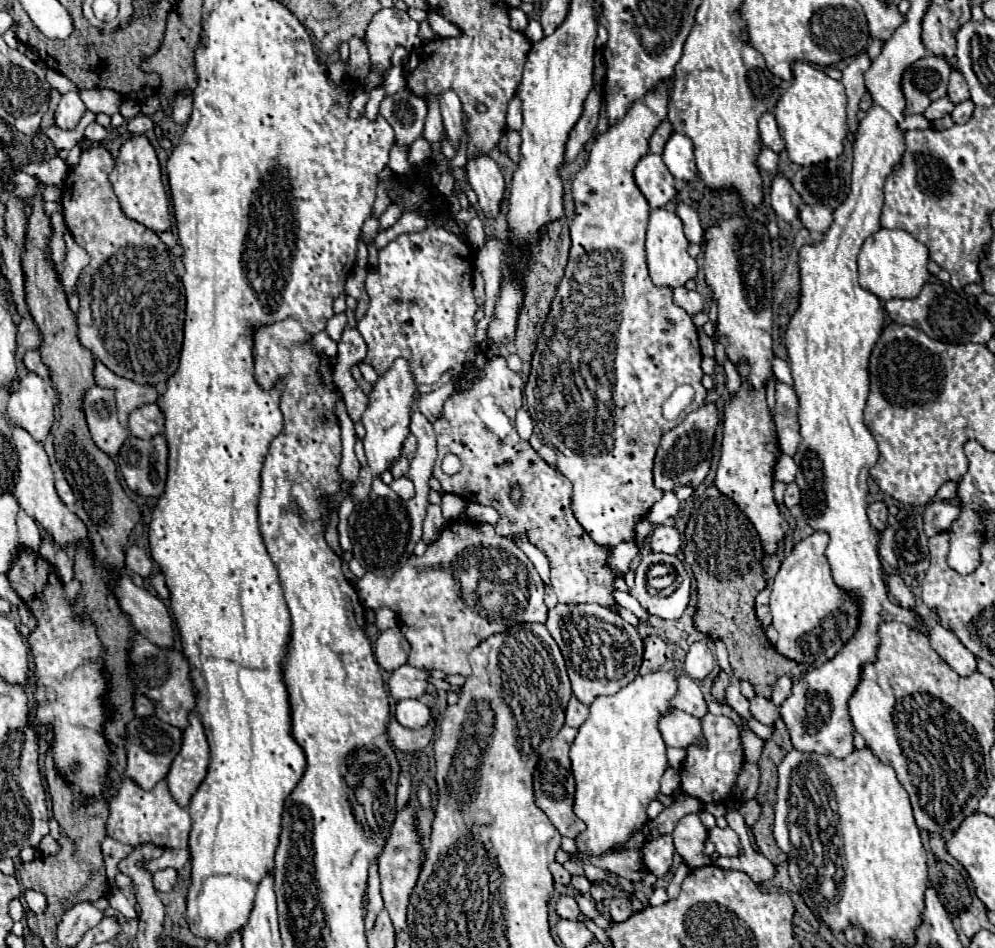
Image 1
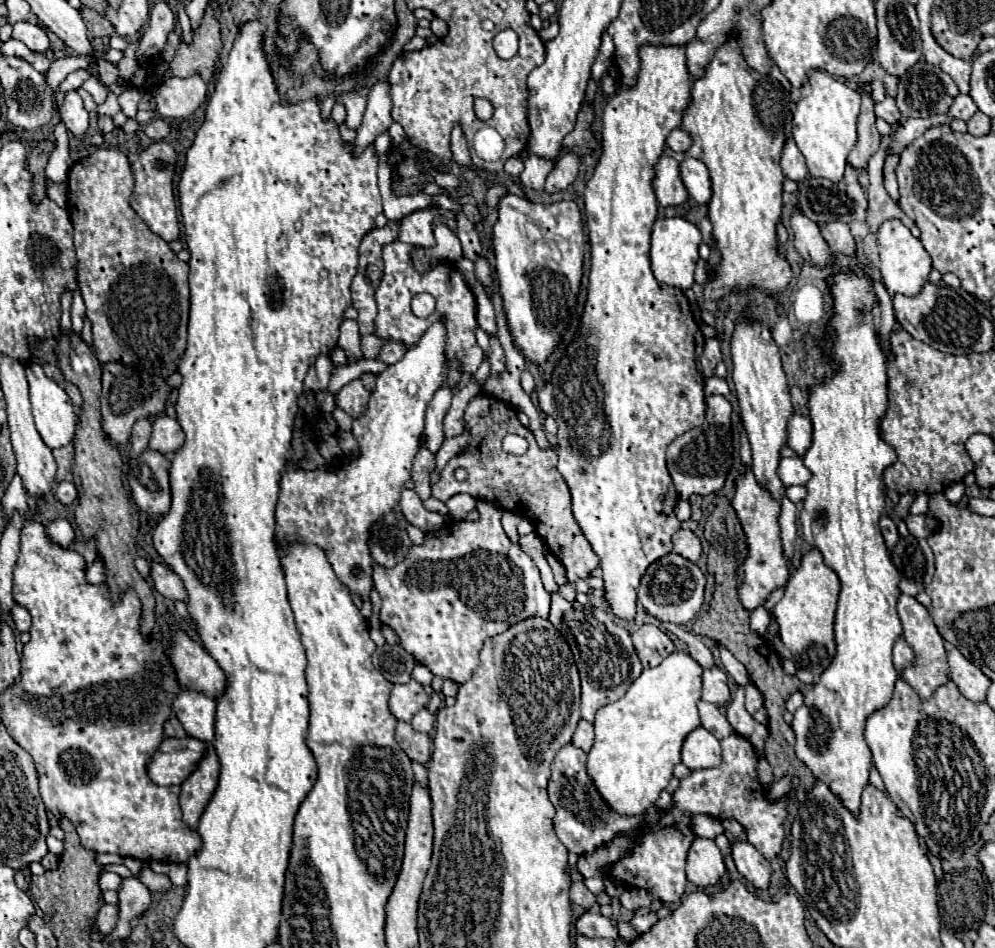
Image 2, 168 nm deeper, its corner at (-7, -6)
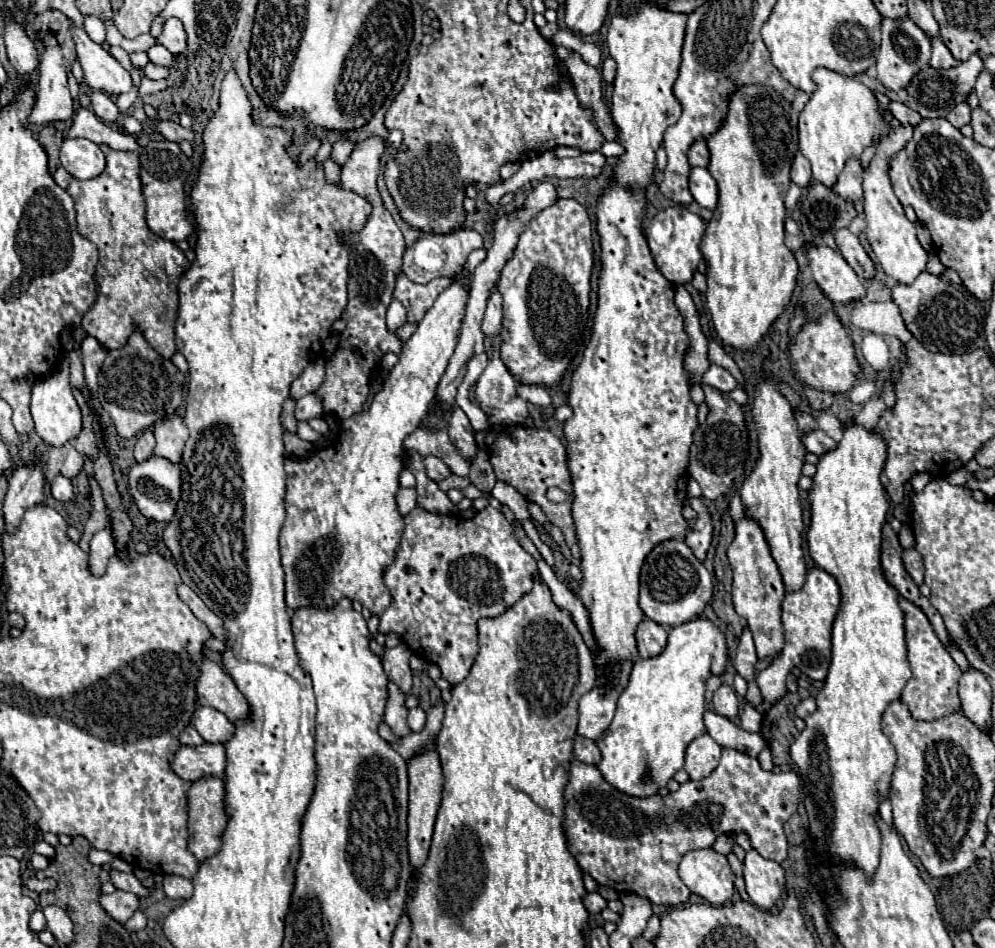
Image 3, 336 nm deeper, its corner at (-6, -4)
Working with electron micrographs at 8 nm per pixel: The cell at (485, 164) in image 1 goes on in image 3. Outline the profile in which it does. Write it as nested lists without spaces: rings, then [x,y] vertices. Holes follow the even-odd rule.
[[[557,199],[551,207],[537,213],[523,231],[523,243],[517,243],[511,259],[507,259],[499,291],[503,295],[503,325],[501,325],[501,359],[509,371],[523,383],[555,385],[561,381],[569,361],[583,343],[589,319],[589,279],[593,269],[591,221],[581,203],[575,199]]]

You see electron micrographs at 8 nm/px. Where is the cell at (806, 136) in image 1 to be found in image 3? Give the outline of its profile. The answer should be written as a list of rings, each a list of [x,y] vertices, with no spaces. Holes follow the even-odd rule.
[[[819,67],[813,73],[813,81],[817,89],[799,115],[799,149],[813,167],[813,179],[825,187],[833,187],[845,161],[849,157],[859,157],[863,149],[871,145],[875,133],[887,135],[889,125],[879,119],[873,91],[857,79]]]

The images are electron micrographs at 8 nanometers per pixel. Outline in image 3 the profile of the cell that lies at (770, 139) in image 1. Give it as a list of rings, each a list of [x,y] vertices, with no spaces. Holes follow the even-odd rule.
[[[797,153],[791,165],[791,181],[799,187],[807,187],[811,183],[811,165],[809,161],[803,157],[803,153]]]

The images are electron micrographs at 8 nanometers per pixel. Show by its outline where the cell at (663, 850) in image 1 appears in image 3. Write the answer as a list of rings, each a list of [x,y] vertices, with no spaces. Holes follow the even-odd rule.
[[[725,747],[717,769],[709,777],[699,781],[689,779],[669,797],[673,799],[673,807],[671,813],[665,813],[665,797],[653,795],[645,799],[635,799],[625,793],[621,795],[603,779],[603,775],[595,765],[573,759],[569,765],[569,779],[565,785],[565,819],[563,819],[563,831],[567,835],[567,847],[571,855],[577,859],[581,869],[591,873],[591,877],[599,885],[607,885],[617,893],[637,893],[657,905],[681,905],[689,899],[691,891],[677,873],[679,861],[687,851],[711,847],[715,837],[721,833],[745,831],[751,839],[753,849],[761,857],[777,863],[781,863],[787,857],[789,845],[785,839],[783,825],[797,811],[801,799],[799,775],[795,771],[785,771],[777,775],[771,771],[763,771],[757,759],[737,749]]]

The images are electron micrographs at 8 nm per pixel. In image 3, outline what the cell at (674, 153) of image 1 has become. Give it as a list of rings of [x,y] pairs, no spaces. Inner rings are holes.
[[[693,167],[689,173],[689,191],[693,199],[707,209],[715,209],[717,205],[717,183],[705,167]]]

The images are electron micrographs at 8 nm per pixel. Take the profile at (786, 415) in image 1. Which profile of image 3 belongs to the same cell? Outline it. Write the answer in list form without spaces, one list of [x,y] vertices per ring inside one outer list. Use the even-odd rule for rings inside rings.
[[[821,429],[803,433],[803,435],[801,435],[801,441],[803,441],[805,449],[807,449],[809,453],[815,453],[815,455],[823,455],[825,451],[837,447],[837,443],[835,443],[825,431],[821,431]]]

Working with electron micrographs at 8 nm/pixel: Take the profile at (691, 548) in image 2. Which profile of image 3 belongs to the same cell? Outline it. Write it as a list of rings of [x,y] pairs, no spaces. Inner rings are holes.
[[[688,498],[685,505],[691,505],[691,508],[697,513],[697,523],[687,531],[685,543],[687,543],[687,547],[691,547],[693,555],[699,561],[703,561],[707,555],[707,549],[711,545],[713,523],[711,523],[711,517],[707,513],[707,507],[703,505],[703,498]]]

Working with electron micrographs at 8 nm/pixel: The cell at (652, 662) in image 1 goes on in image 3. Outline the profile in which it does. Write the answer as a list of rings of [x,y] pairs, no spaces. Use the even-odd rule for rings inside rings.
[[[645,619],[639,623],[637,627],[637,651],[641,659],[649,659],[655,657],[663,651],[663,647],[667,645],[667,631],[665,627],[661,627],[659,623]]]

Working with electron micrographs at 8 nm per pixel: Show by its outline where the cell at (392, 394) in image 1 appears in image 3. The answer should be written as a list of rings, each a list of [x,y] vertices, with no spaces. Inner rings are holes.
[[[453,281],[453,285],[449,285],[425,313],[413,337],[403,345],[399,363],[389,371],[389,377],[385,379],[383,389],[375,395],[371,407],[345,419],[341,423],[339,439],[335,439],[331,445],[313,451],[307,459],[285,459],[287,517],[281,527],[279,545],[281,565],[285,569],[285,601],[289,609],[297,609],[303,605],[333,607],[341,597],[359,601],[373,615],[381,615],[389,607],[391,595],[389,589],[383,585],[383,571],[385,563],[393,559],[393,551],[405,529],[395,501],[395,495],[401,487],[399,475],[405,469],[403,443],[407,435],[419,427],[423,415],[427,415],[431,403],[435,401],[435,389],[457,345],[467,299],[469,291],[461,285],[461,281]]]

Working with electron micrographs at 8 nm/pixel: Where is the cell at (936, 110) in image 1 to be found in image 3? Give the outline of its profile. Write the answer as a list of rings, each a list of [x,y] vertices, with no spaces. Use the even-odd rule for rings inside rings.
[[[909,123],[893,129],[885,139],[879,141],[877,145],[877,153],[873,157],[873,161],[869,163],[865,177],[863,177],[863,191],[865,191],[865,221],[867,221],[867,241],[879,261],[879,265],[883,267],[883,271],[895,279],[897,283],[913,283],[915,277],[925,271],[925,263],[927,263],[927,253],[921,247],[921,243],[915,237],[915,227],[913,223],[905,217],[905,211],[899,203],[899,199],[893,193],[889,175],[887,175],[887,167],[891,163],[891,159],[909,143],[913,135],[913,127]]]

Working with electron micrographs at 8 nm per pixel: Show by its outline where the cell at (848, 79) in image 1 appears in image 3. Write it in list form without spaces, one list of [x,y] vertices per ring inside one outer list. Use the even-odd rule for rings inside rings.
[[[859,159],[847,161],[847,167],[843,167],[833,191],[849,201],[859,201],[863,197],[863,167]]]

